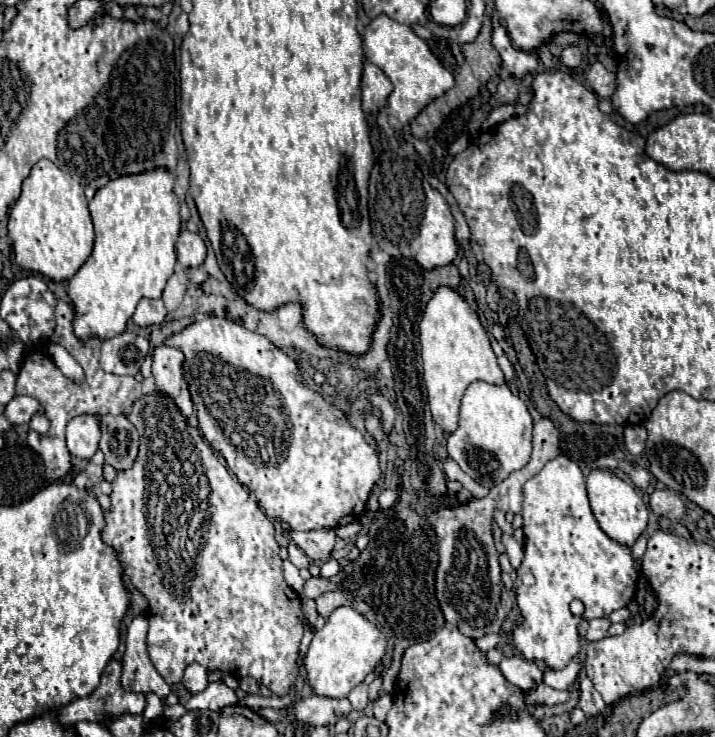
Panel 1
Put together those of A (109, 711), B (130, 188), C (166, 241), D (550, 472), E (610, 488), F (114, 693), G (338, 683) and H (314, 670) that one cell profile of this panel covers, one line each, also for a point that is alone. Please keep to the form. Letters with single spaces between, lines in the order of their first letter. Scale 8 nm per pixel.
A F
B C
D
E
G H

